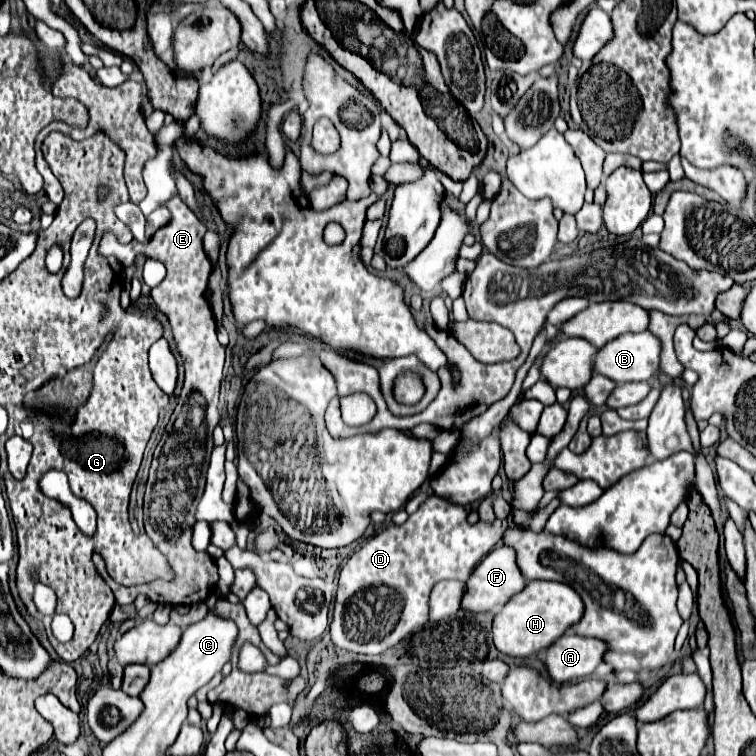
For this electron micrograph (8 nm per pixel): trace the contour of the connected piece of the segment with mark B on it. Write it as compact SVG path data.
M649 331L643 333L625 333L617 339L605 343L593 357L593 369L605 377L609 377L615 383L627 383L627 381L647 381L655 371L659 369L659 349L661 345Z

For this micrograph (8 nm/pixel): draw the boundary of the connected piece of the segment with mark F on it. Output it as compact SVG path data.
M503 545L489 551L489 555L473 569L465 585L467 585L467 591L461 597L461 609L467 609L471 613L483 613L483 611L497 613L501 605L505 605L505 599L513 597L517 591L521 591L521 587L525 587L525 579L521 571L517 571L513 549Z

